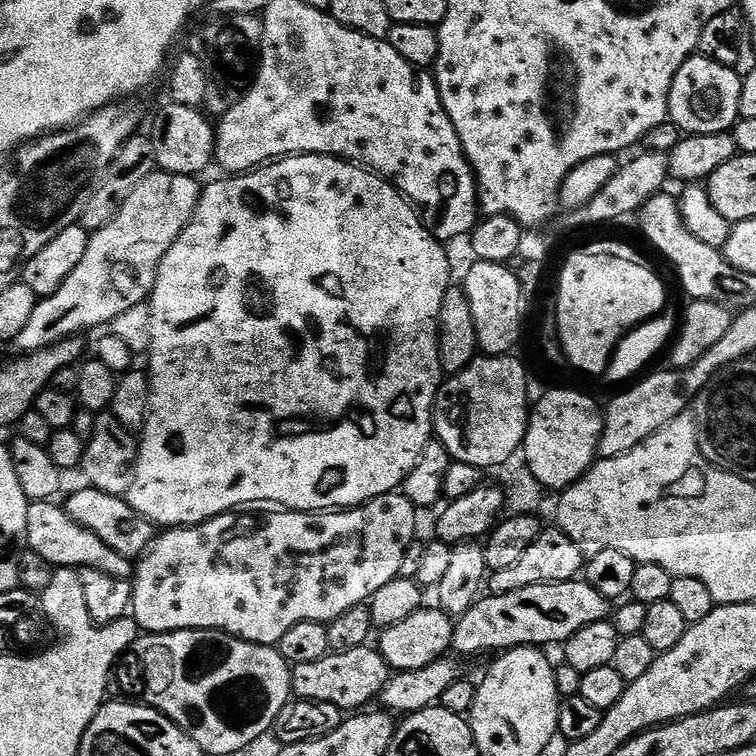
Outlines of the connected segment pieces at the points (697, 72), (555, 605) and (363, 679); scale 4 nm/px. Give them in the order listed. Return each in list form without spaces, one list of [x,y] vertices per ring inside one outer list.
[[[693,54],[678,70],[674,82],[668,91],[668,118],[676,124],[681,133],[697,136],[698,134],[718,134],[731,132],[740,119],[740,99],[742,98],[742,77],[735,68],[727,68],[710,58]]]
[[[583,578],[567,580],[566,582],[554,582],[553,584],[539,584],[538,586],[526,586],[526,590],[514,590],[510,594],[485,595],[476,601],[472,608],[466,610],[463,616],[455,621],[452,630],[451,651],[457,657],[480,656],[483,652],[500,654],[510,648],[522,648],[525,646],[545,646],[544,644],[563,645],[582,626],[590,626],[594,622],[608,620],[610,616],[610,602],[594,586],[590,586]]]
[[[375,647],[329,652],[327,656],[318,658],[318,662],[302,662],[292,668],[292,694],[298,700],[330,702],[330,706],[338,706],[346,714],[352,714],[367,709],[371,705],[368,703],[379,697],[389,675],[388,663]]]

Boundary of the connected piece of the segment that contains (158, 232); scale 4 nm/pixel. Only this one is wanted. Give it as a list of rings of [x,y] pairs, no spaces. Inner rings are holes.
[[[154,171],[126,198],[122,210],[102,230],[88,237],[86,255],[74,274],[58,286],[54,294],[37,299],[34,315],[14,342],[20,354],[41,352],[63,340],[79,337],[79,332],[111,325],[118,314],[130,306],[145,303],[152,295],[156,271],[170,246],[196,215],[202,191],[201,181],[194,176]]]

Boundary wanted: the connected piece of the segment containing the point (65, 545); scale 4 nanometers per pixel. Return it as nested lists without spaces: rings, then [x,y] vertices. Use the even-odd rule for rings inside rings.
[[[38,500],[28,505],[26,514],[26,544],[31,551],[42,554],[46,562],[53,566],[79,570],[93,568],[102,570],[102,574],[111,576],[131,577],[134,572],[133,561],[127,560],[122,554],[110,550],[102,538],[90,534],[85,528],[80,528],[63,510],[59,503]]]

